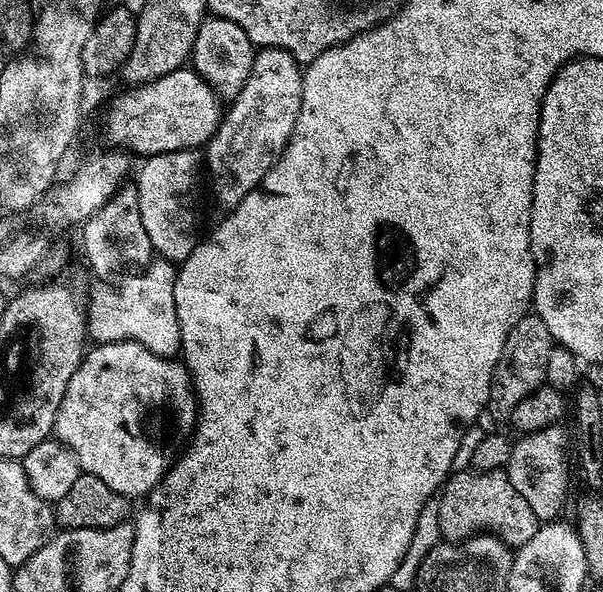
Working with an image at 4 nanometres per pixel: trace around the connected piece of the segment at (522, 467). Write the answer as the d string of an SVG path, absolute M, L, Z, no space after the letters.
M553 428L541 429L538 433L531 433L518 441L515 440L513 442L514 454L508 459L505 468L512 487L516 487L520 495L524 495L528 507L532 507L532 515L536 515L542 523L553 522L561 514L558 512L566 505L566 488L570 485L570 469L572 473L571 462L570 465L566 462L566 441L562 437L554 437L554 432Z

